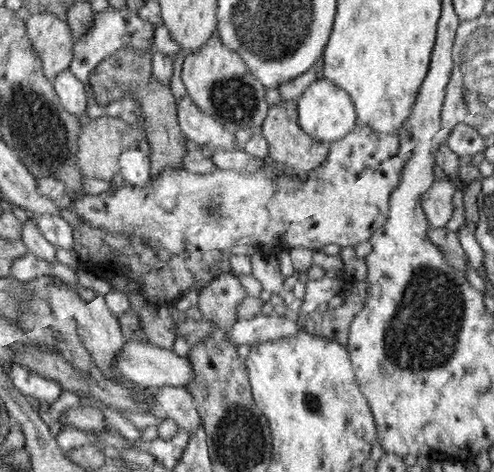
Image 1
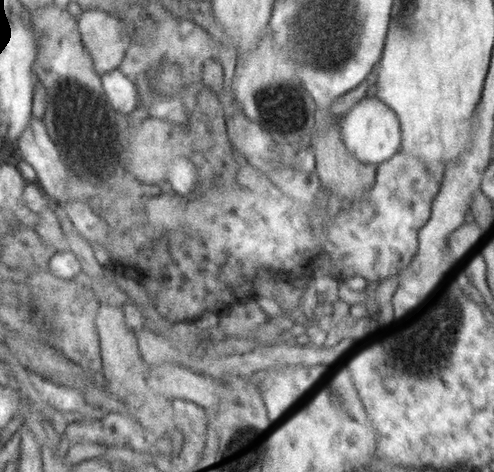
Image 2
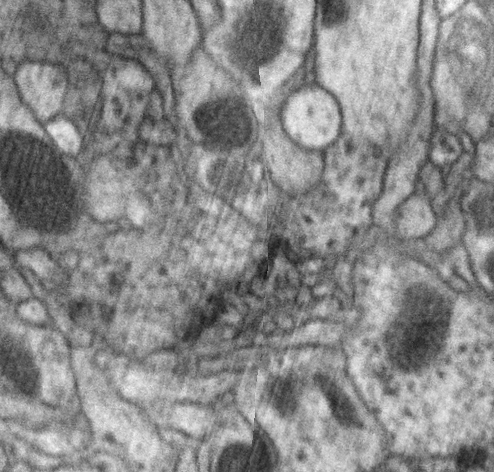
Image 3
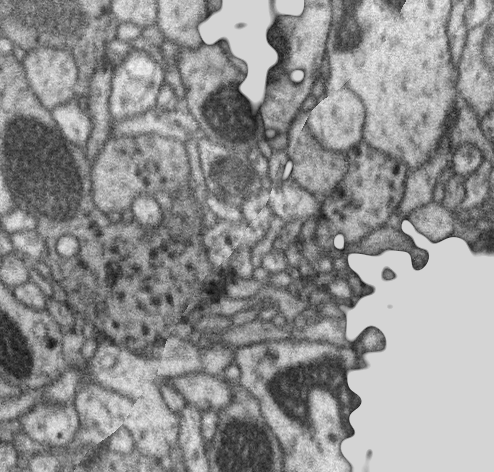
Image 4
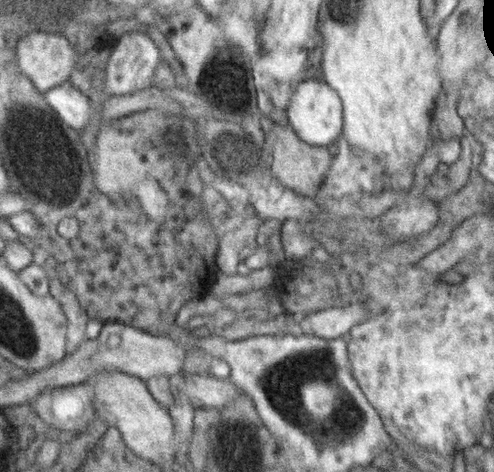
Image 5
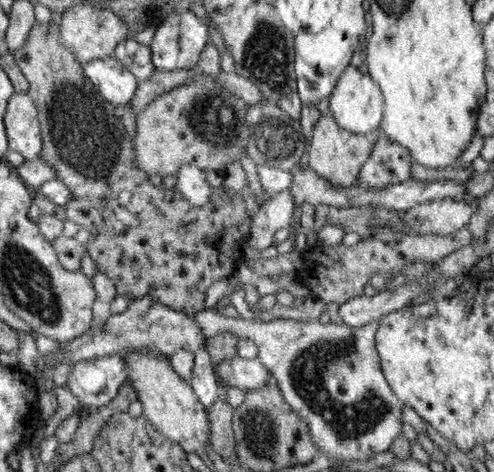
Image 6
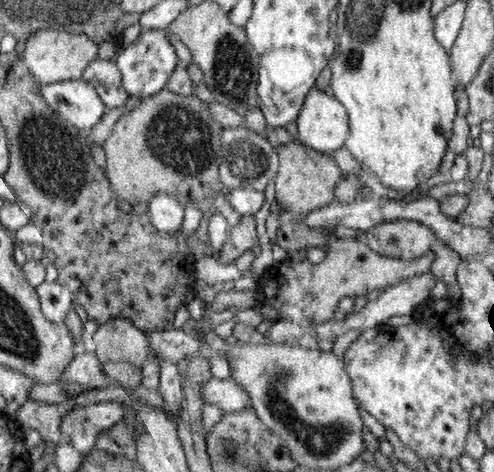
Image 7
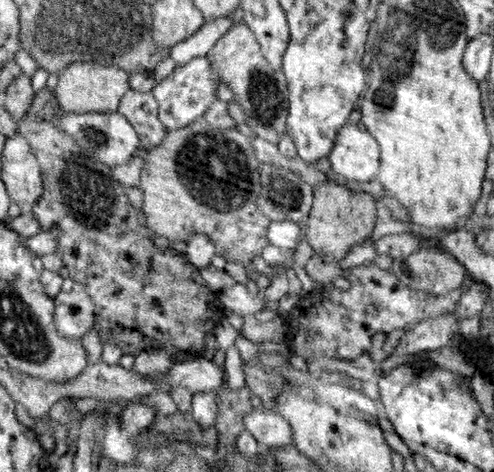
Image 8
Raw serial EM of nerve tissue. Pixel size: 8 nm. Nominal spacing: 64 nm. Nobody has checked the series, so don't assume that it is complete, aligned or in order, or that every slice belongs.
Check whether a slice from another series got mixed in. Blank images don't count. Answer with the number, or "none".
none

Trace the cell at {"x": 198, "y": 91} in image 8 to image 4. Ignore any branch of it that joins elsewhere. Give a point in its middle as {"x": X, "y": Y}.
{"x": 136, "y": 83}

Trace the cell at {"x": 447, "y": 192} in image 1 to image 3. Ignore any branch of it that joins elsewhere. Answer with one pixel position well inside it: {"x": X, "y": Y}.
{"x": 417, "y": 217}

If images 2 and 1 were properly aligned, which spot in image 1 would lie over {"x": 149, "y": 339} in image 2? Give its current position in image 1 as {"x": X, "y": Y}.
{"x": 132, "y": 325}

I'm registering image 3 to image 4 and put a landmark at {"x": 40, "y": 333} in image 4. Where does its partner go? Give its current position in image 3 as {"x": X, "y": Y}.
{"x": 48, "y": 348}

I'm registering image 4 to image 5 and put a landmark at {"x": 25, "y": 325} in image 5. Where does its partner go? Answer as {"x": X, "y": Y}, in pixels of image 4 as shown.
{"x": 20, "y": 341}

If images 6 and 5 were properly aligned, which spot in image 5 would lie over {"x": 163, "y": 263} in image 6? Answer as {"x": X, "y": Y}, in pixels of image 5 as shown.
{"x": 133, "y": 286}

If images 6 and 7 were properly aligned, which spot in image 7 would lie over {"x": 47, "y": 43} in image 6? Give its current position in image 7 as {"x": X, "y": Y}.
{"x": 11, "y": 66}

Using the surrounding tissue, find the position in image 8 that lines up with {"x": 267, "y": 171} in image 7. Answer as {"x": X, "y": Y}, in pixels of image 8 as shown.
{"x": 299, "y": 203}

